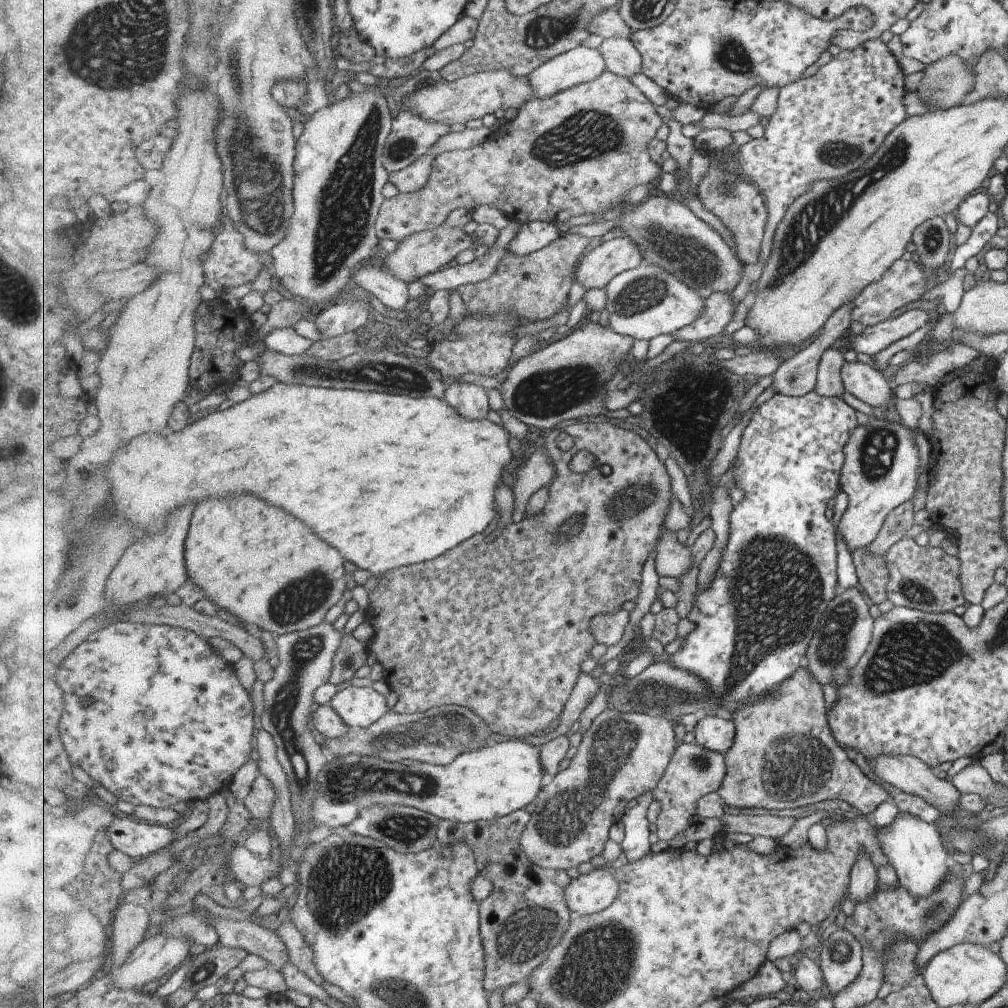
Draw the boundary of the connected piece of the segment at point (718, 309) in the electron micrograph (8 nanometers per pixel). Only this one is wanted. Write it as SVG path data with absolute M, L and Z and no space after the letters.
M718 292L710 298L708 310L696 320L694 324L678 330L673 334L677 340L688 340L688 342L702 342L712 336L724 334L726 326L732 322L738 305L734 304L732 292Z

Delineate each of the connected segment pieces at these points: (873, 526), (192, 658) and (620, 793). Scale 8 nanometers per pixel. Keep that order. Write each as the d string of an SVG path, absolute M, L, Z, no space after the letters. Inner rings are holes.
M874 416L867 425L858 426L850 434L841 471L842 493L847 494L850 503L838 522L838 534L849 551L869 546L880 533L888 514L915 494L920 466L919 446L914 439L917 431L918 428Z
M137 619L127 622L114 623L103 630L94 632L84 644L80 644L66 660L50 660L50 666L58 685L66 690L66 718L62 716L60 724L62 740L66 750L73 760L74 765L82 767L95 781L97 785L103 785L118 799L131 803L138 807L171 808L178 802L211 799L212 796L224 792L230 788L234 776L255 759L256 714L254 714L254 702L246 686L236 674L235 666L216 650L210 638L202 636L198 632L185 630L184 628L161 625L157 623L140 623ZM86 698L92 698L92 704L84 704Z
M610 706L596 717L570 767L556 775L538 798L537 809L522 836L523 850L532 862L542 868L567 871L602 856L606 842L610 840L610 828L623 821L630 802L646 792L654 792L666 776L680 746L676 724L662 715L642 714L640 711L624 714L618 707Z

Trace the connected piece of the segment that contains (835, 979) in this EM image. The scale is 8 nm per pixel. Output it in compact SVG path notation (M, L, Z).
M839 929L818 949L823 979L830 992L838 994L860 975L863 966L860 942L849 931Z

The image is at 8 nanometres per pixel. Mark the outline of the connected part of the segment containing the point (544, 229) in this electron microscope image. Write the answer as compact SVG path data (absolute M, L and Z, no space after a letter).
M532 222L524 223L524 230L516 236L509 246L516 256L528 256L534 254L542 248L546 248L561 238L562 232L558 228L558 223Z

